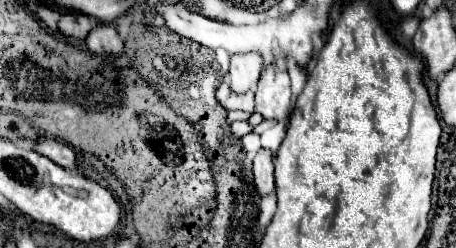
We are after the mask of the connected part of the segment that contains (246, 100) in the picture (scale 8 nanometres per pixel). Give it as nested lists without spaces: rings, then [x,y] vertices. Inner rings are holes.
[[[223,81],[221,87],[217,89],[217,101],[223,105],[223,109],[227,111],[245,111],[245,113],[253,113],[253,93],[245,93],[245,95],[235,95],[231,93],[229,85]]]

